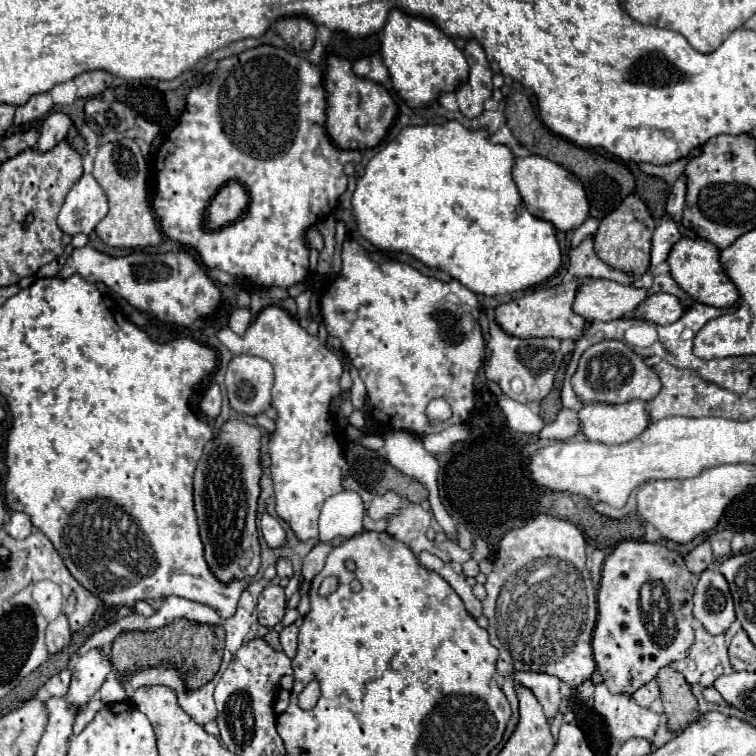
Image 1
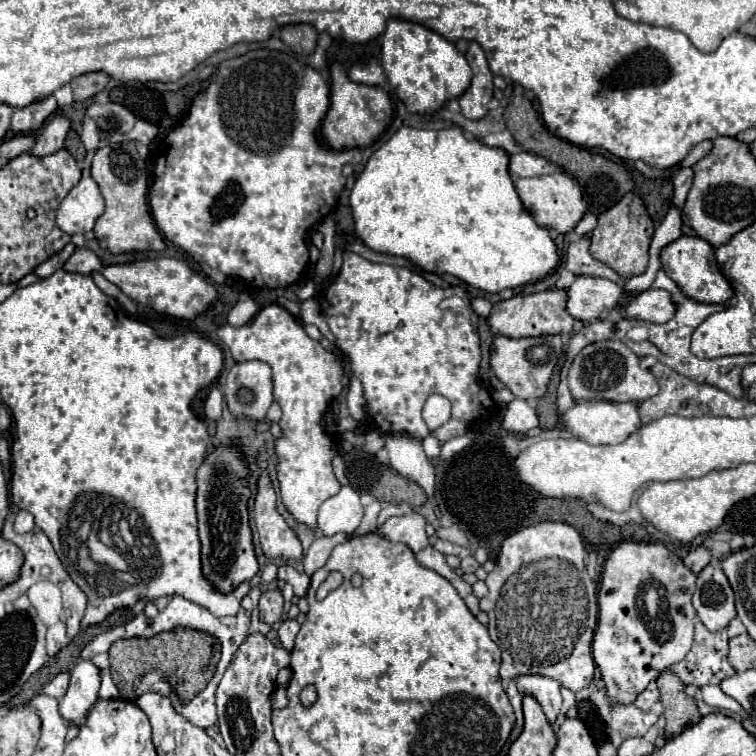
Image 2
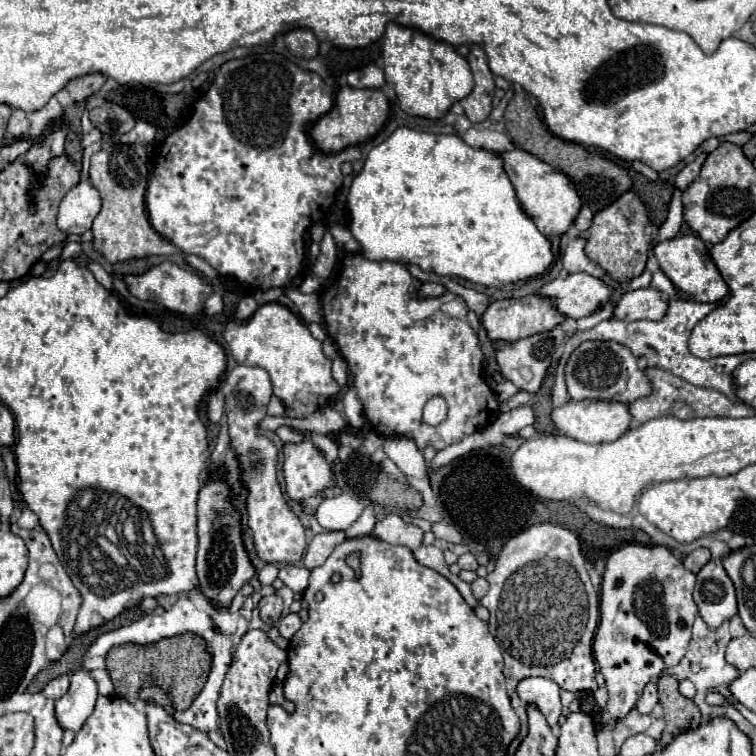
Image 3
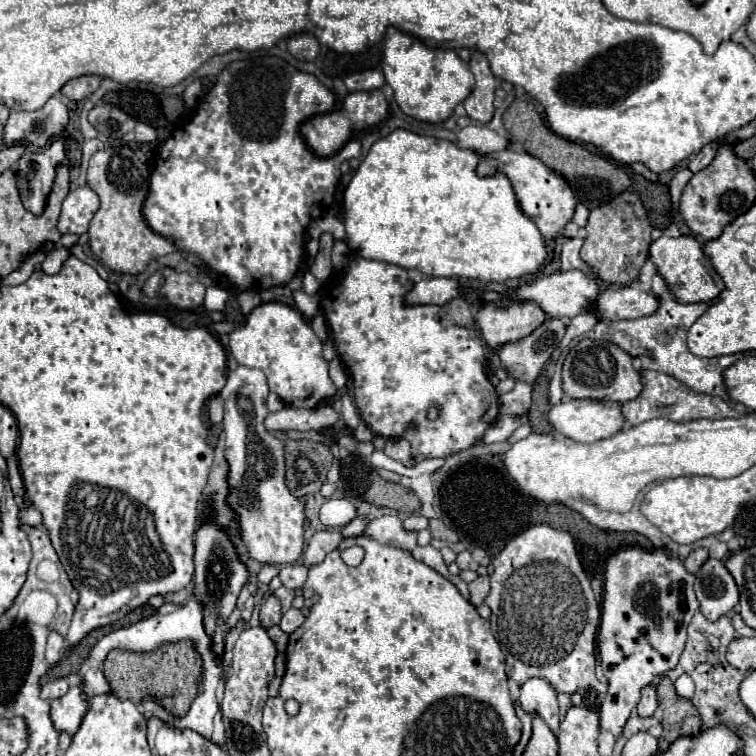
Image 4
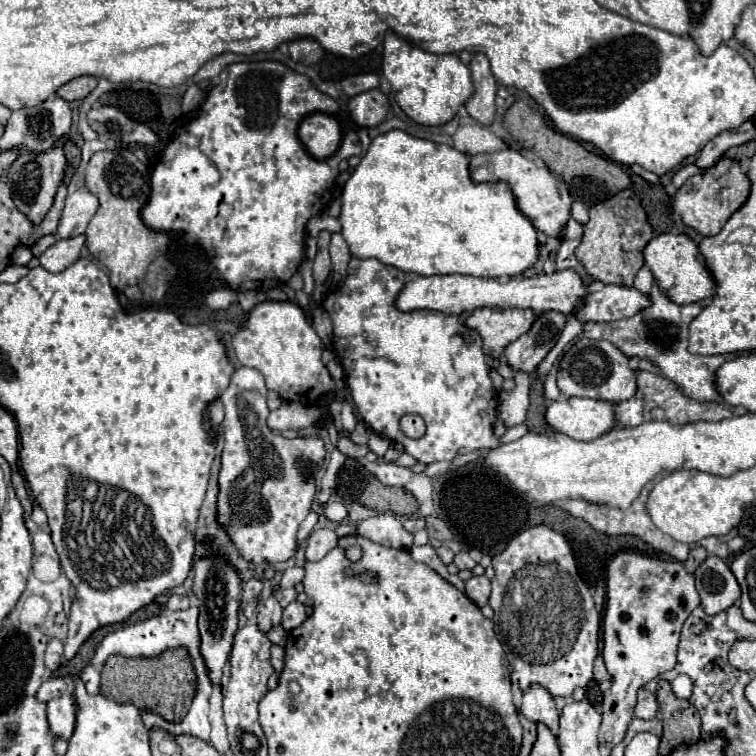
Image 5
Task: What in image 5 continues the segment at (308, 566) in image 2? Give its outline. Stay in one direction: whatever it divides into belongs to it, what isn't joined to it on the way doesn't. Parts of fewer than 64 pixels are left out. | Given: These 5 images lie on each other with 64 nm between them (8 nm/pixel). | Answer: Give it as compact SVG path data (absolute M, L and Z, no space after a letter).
M314 530L308 538L308 546L306 546L306 558L316 562L320 558L326 556L326 552L330 552L338 542L338 536L334 530Z

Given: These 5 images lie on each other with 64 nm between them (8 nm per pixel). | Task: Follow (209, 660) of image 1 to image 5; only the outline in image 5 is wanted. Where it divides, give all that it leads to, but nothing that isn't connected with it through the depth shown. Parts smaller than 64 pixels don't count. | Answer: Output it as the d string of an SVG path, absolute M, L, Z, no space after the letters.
M186 648L166 650L156 658L110 656L102 670L100 694L120 704L134 704L138 710L152 710L168 722L180 722L194 698L196 676Z

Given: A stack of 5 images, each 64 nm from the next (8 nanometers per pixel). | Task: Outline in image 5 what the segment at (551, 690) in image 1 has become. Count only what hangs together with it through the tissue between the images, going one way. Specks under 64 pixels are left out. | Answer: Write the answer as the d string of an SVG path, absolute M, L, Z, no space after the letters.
M532 686L528 692L524 692L520 712L530 722L546 724L552 730L552 734L558 734L558 710L556 710L556 704L554 704L554 698L542 686Z

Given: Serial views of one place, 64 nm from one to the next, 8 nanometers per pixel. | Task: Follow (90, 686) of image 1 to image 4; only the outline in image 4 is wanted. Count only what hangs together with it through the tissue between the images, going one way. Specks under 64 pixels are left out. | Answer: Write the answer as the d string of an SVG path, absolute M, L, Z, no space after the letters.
M82 684L72 686L62 698L56 698L50 702L50 718L58 732L66 732L70 736L76 734L88 710L88 704L80 694L82 694Z

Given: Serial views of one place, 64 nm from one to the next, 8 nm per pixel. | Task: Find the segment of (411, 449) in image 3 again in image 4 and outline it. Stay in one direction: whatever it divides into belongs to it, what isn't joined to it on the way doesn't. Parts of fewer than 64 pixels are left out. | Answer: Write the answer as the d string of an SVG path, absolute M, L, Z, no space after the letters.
M390 438L390 440L386 440L384 452L386 452L386 456L390 456L394 460L400 460L406 466L412 466L414 464L412 454L410 454L410 444L404 438Z

